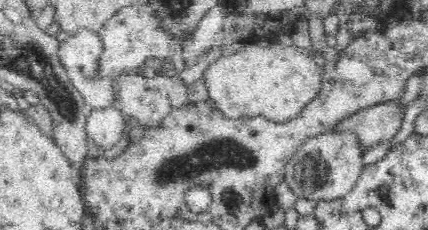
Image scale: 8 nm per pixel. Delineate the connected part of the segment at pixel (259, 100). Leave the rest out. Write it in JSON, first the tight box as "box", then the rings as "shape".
{"box":[201,41,320,122],"shape":[[[275,41],[269,46],[258,46],[255,43],[244,43],[246,46],[228,50],[218,60],[212,62],[201,78],[204,78],[204,86],[208,91],[209,99],[214,106],[229,119],[240,117],[252,117],[262,115],[276,122],[290,120],[300,112],[300,108],[316,96],[320,86],[320,63],[314,63],[310,54],[304,54],[300,49],[294,48],[288,42]]]}

